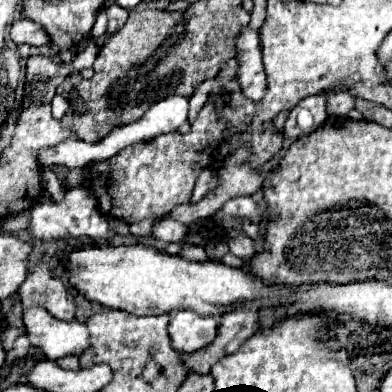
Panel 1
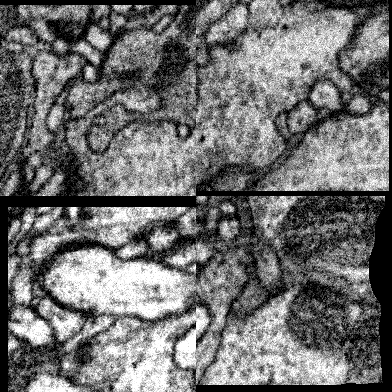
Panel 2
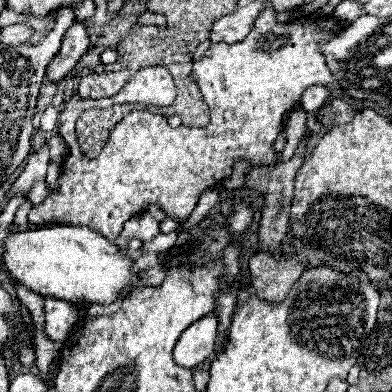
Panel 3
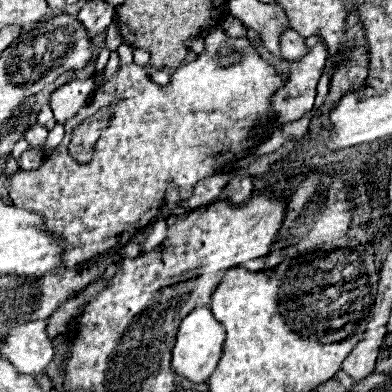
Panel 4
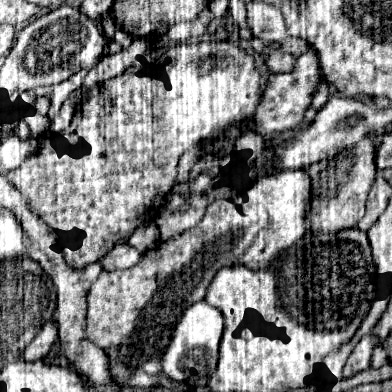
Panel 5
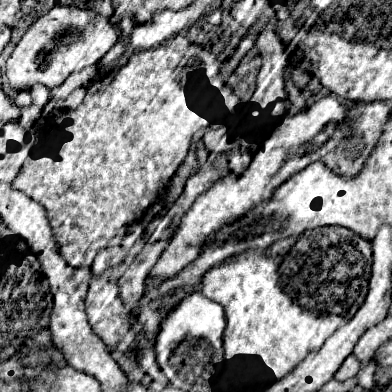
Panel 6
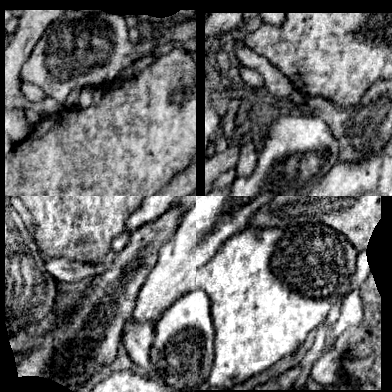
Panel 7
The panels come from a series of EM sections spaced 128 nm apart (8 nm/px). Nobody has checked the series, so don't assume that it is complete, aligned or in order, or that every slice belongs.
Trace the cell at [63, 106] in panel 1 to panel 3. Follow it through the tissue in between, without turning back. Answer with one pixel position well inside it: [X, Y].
[49, 122]

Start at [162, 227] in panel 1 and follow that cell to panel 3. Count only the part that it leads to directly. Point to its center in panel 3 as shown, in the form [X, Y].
[144, 227]

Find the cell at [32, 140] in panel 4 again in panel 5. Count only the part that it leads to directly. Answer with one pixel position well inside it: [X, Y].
[39, 124]

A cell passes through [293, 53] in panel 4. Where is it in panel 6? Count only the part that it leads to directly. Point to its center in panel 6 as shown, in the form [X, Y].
[249, 11]

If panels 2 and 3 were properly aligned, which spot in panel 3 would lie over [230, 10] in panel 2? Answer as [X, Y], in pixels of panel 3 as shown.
[234, 16]

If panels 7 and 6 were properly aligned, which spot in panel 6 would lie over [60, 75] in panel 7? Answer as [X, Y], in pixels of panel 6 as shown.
[55, 66]

